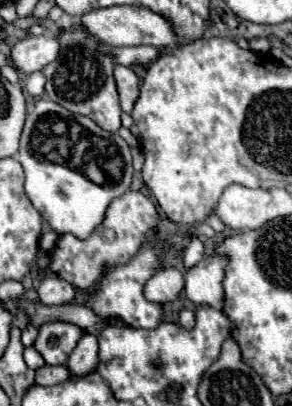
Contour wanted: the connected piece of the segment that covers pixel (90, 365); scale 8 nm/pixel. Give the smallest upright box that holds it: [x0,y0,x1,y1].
[68,332,98,376]

